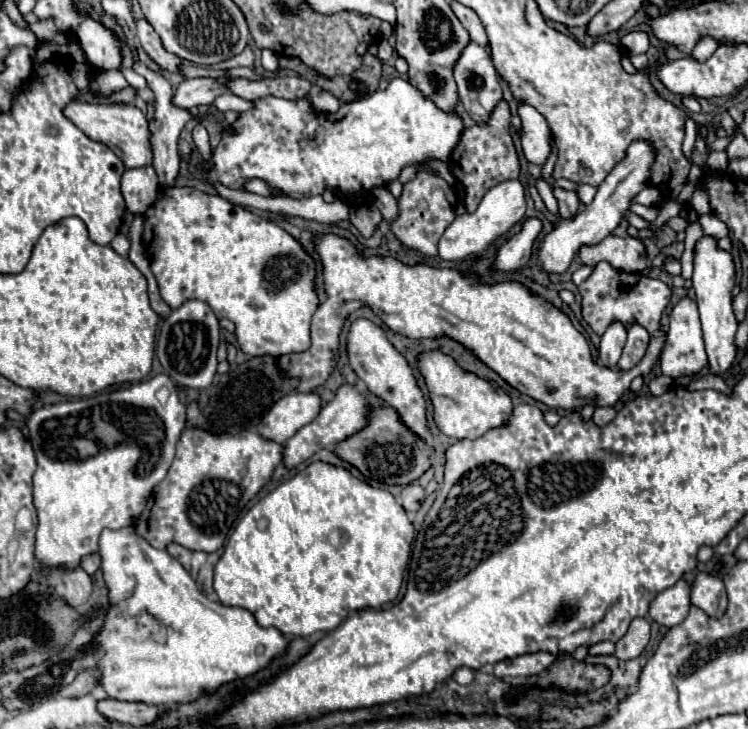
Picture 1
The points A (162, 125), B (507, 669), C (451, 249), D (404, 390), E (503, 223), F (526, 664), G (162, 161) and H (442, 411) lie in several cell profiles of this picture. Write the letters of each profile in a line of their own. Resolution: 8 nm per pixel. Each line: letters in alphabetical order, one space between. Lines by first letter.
A G
B F
C E
D
H

